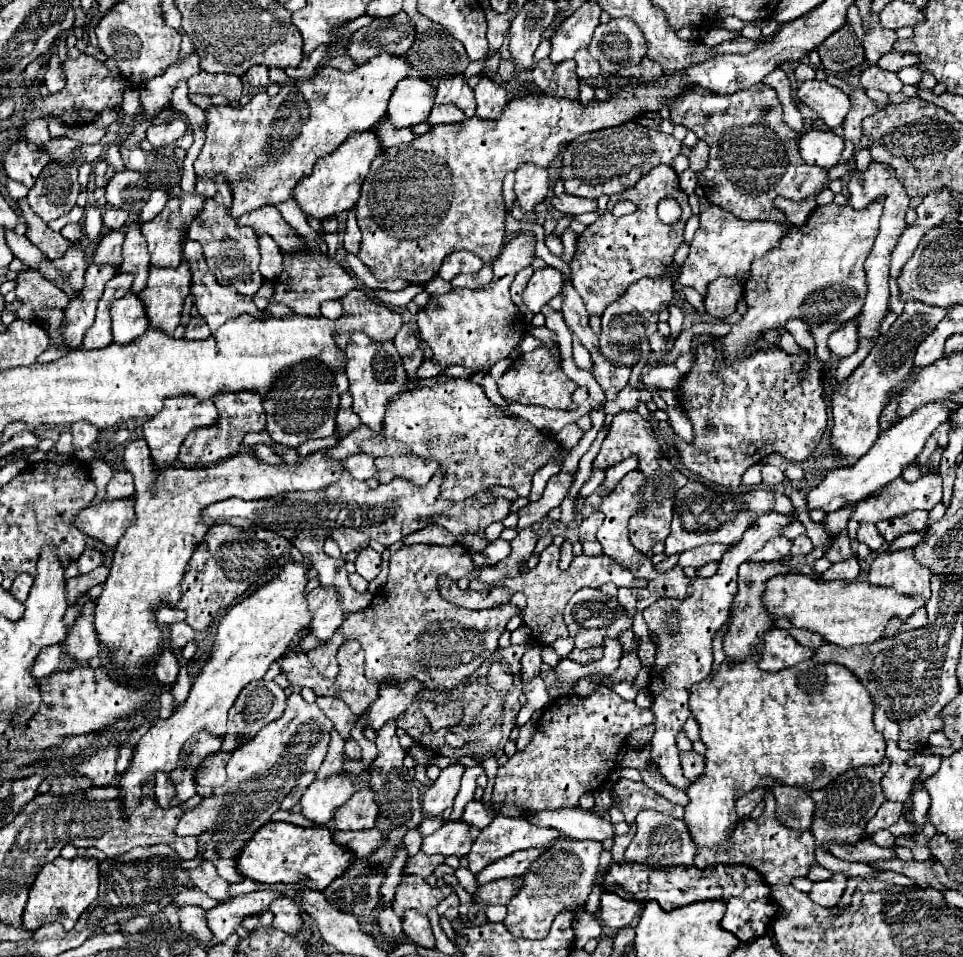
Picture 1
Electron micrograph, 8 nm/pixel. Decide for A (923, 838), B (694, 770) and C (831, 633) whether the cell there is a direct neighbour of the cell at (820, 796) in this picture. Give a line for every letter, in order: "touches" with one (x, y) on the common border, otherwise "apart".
A: apart
B: apart
C: apart

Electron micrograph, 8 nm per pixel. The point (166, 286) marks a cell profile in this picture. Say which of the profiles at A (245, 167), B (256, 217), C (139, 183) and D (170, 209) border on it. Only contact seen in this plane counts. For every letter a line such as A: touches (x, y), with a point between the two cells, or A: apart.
A: apart
B: apart
C: apart
D: touches (166, 267)

